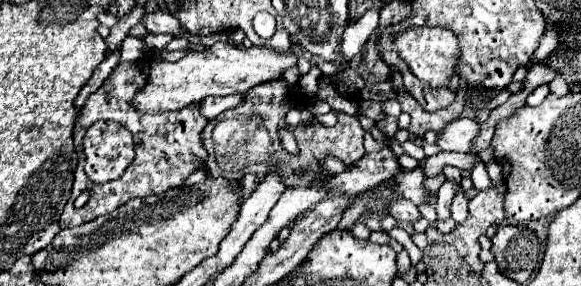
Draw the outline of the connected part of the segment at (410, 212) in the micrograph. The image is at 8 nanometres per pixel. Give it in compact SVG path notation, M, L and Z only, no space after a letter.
M395 200L387 206L387 214L393 216L395 220L405 220L405 222L417 222L421 218L417 206L413 202L407 202L407 200Z

